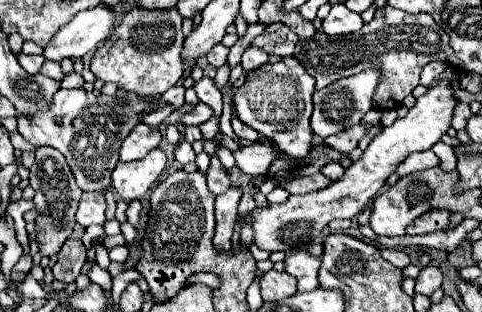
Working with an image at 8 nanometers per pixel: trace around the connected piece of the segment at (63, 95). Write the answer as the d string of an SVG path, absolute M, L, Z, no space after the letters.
M173 86L161 96L161 102L145 104L141 96L123 90L119 90L117 96L95 96L85 92L83 88L61 88L53 96L53 102L49 104L49 108L45 108L45 112L37 112L37 116L17 116L19 134L33 146L47 144L57 148L67 158L67 164L73 170L73 176L81 190L105 190L111 186L111 172L119 160L119 148L125 136L141 122L141 114L147 114L165 102L181 108L183 94L183 86Z

